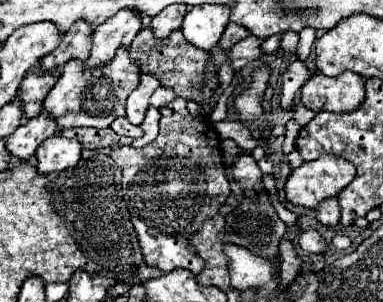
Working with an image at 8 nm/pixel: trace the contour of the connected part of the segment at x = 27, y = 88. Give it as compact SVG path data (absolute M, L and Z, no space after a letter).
M37 68L37 72L29 72L29 76L25 76L25 80L19 86L19 100L23 106L23 118L35 118L41 112L41 104L45 100L45 96L51 92L51 88L57 82L57 72L41 72L41 68Z

